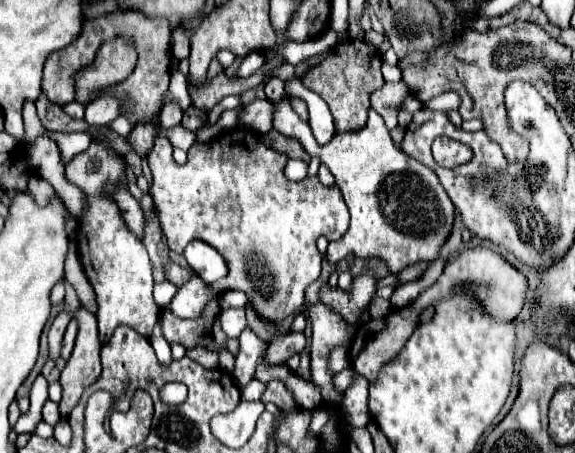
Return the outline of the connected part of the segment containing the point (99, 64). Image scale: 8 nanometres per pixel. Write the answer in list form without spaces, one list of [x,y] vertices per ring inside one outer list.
[[[111,40],[105,42],[93,60],[91,66],[83,68],[77,74],[77,102],[87,104],[93,92],[115,86],[123,82],[135,68],[137,52],[131,42]]]

